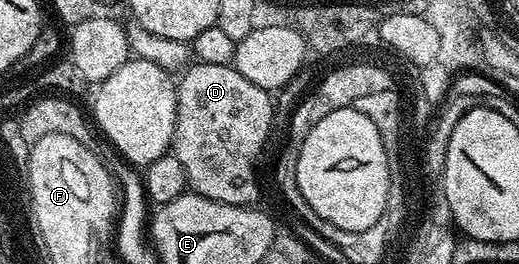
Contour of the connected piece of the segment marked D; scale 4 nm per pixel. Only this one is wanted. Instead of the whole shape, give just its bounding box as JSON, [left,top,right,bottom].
[170,62,272,207]

